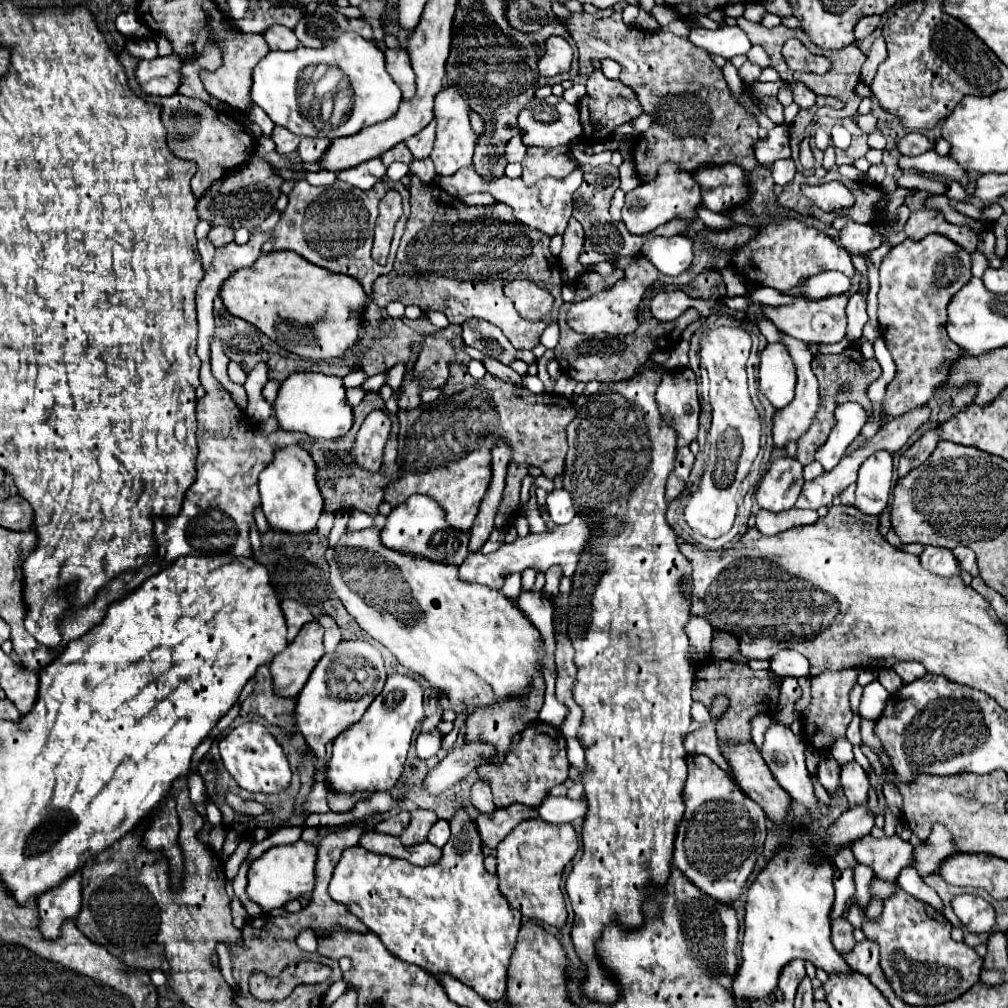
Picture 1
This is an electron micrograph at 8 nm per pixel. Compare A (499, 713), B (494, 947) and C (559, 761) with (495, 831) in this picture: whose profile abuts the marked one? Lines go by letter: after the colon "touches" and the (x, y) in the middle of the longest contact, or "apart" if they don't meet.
A: apart
B: touches (478, 830)
C: touches (517, 803)

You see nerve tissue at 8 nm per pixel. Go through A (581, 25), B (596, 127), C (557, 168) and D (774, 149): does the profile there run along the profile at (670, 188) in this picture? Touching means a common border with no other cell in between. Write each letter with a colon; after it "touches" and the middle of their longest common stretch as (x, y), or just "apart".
A: touches (665, 164)
B: apart
C: apart
D: apart

